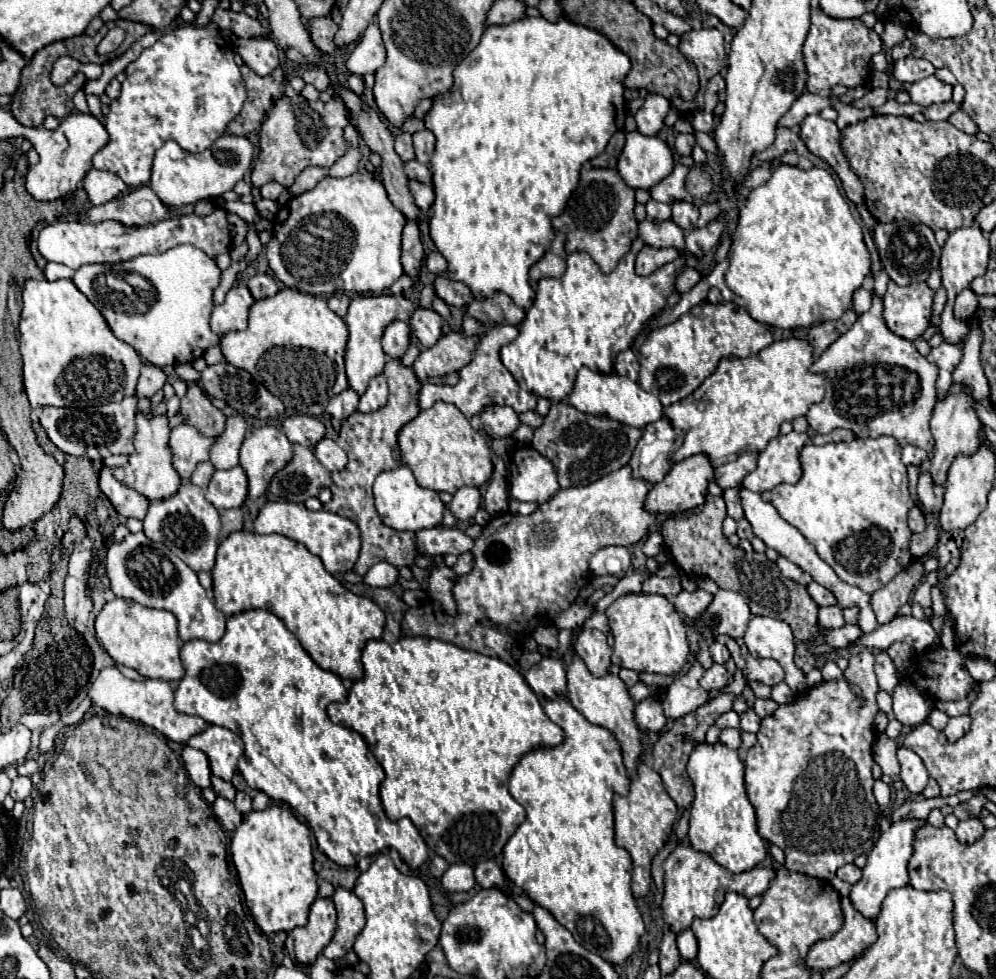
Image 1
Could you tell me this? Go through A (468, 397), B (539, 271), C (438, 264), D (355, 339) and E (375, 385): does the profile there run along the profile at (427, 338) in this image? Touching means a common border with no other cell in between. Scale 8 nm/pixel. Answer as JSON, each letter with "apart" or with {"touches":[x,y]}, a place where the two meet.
{"A":"apart","B":"apart","C":"apart","D":{"touches":[411,314]},"E":"apart"}

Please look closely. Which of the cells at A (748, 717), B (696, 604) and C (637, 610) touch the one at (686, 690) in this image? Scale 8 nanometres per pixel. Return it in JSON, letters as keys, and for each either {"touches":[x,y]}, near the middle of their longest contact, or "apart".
{"A":"apart","B":"apart","C":{"touches":[689,651]}}

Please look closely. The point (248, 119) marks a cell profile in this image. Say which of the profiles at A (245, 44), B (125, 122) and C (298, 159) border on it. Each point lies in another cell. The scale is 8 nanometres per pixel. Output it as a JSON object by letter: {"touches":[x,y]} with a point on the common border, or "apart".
{"A":{"touches":[258,73]},"B":{"touches":[243,102]},"C":{"touches":[268,110]}}

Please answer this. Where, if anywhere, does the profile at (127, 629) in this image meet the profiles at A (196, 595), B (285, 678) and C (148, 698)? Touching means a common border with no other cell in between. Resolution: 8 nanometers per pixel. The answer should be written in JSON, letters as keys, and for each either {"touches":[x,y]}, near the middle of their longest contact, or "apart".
{"A":{"touches":[156,608]},"B":{"touches":[181,662]},"C":{"touches":[157,679]}}

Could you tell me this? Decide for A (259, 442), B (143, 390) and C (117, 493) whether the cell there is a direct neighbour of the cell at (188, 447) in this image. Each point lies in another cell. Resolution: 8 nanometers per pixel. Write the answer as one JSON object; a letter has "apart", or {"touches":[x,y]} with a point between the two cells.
{"A":"apart","B":"apart","C":"apart"}

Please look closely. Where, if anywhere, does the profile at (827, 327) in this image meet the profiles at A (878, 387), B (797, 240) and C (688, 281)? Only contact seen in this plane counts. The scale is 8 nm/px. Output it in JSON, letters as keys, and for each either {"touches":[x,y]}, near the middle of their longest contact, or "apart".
{"A":{"touches":[839,336]},"B":{"touches":[831,319]},"C":"apart"}

